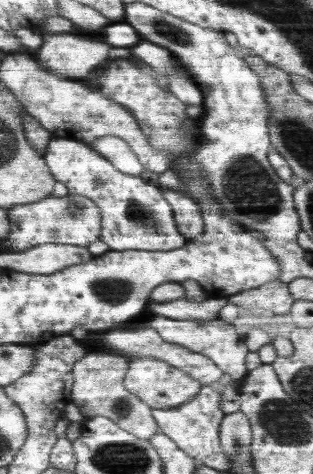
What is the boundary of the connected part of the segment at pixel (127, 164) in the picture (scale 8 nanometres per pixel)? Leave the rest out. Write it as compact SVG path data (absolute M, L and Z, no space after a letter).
M108 136L99 137L91 141L86 137L79 138L79 141L85 141L88 146L93 146L101 155L114 163L119 171L133 176L140 176L144 169L144 163L137 158L135 151L125 142L125 139Z

